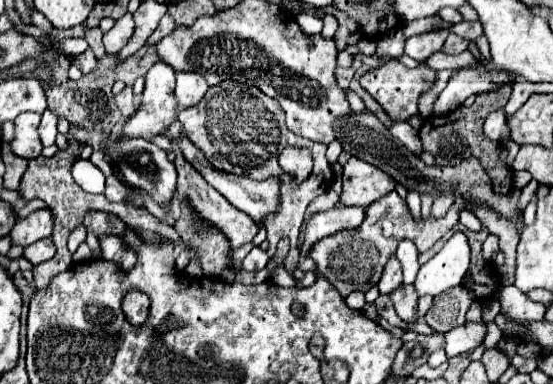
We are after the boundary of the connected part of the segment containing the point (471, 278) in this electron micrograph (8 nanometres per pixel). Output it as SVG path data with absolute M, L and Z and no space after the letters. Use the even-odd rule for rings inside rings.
M458 223L431 249L420 253L420 263L426 263L426 261L436 255L456 231L466 233L470 243L472 243L472 271L466 275L466 283L464 285L468 289L472 289L476 293L476 299L482 301L482 303L494 299L500 293L500 289L502 289L502 281L500 281L500 275L496 273L494 265L484 261L484 257L482 257L482 241L486 241L486 237L488 237L488 231L483 226L480 231L472 233L472 231Z

